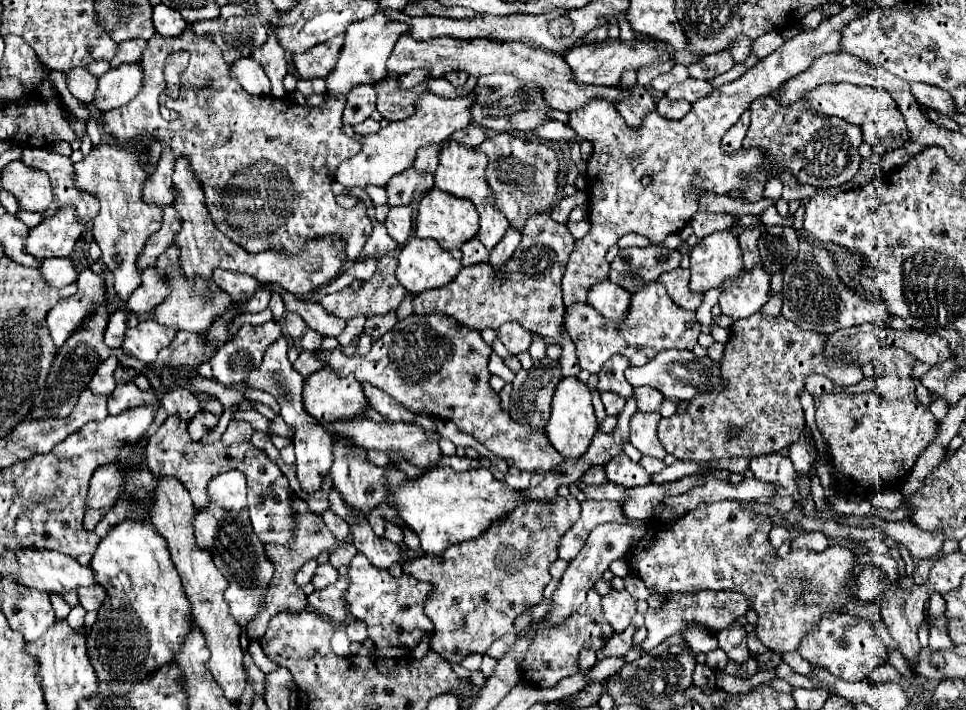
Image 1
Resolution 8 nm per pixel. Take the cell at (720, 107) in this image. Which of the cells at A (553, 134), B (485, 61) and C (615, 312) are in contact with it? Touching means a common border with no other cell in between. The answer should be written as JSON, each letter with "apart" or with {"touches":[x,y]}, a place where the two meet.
{"A":{"touches":[574,131]},"B":{"touches":[593,100]},"C":{"touches":[592,285]}}

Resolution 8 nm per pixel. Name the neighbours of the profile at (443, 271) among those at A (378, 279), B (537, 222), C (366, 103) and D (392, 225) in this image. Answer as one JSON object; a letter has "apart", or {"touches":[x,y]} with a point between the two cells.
{"A":{"touches":[398,279]},"B":{"touches":[440,286]},"C":"apart","D":{"touches":[407,240]}}

